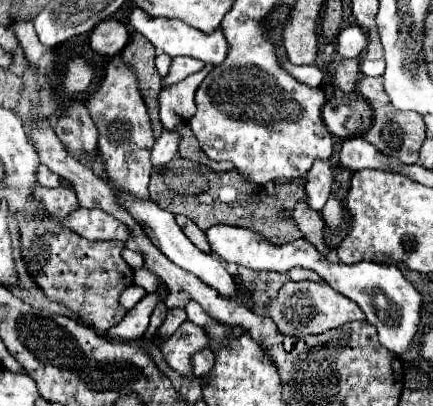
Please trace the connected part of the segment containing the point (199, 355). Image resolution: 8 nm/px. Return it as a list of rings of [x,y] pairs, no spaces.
[[[205,347],[193,355],[193,375],[197,379],[203,377],[205,373],[209,373],[211,367],[213,367],[213,353],[209,347]]]

